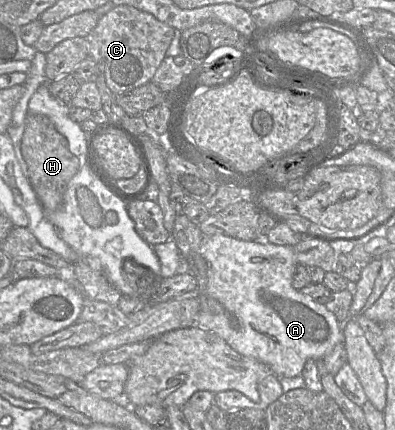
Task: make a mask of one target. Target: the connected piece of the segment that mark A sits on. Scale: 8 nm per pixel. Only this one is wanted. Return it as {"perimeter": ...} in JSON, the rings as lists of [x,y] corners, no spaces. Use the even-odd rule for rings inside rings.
{"perimeter":[[[214,234],[211,236],[204,236],[200,245],[200,254],[205,258],[208,263],[207,272],[207,294],[216,299],[225,308],[224,313],[211,313],[210,311],[202,310],[198,313],[197,326],[200,326],[206,330],[212,331],[219,335],[232,349],[237,351],[243,356],[254,358],[264,364],[266,364],[271,372],[281,377],[292,378],[302,374],[302,370],[307,360],[320,360],[325,355],[329,354],[334,347],[341,342],[344,342],[344,334],[342,331],[342,324],[337,320],[336,316],[329,311],[324,304],[316,302],[312,297],[301,293],[295,289],[292,285],[292,276],[294,267],[297,265],[294,247],[283,246],[268,243],[263,239],[256,239],[252,241],[239,240],[230,236],[222,234]],[[231,316],[234,317],[238,324],[237,328],[232,327]]]}

